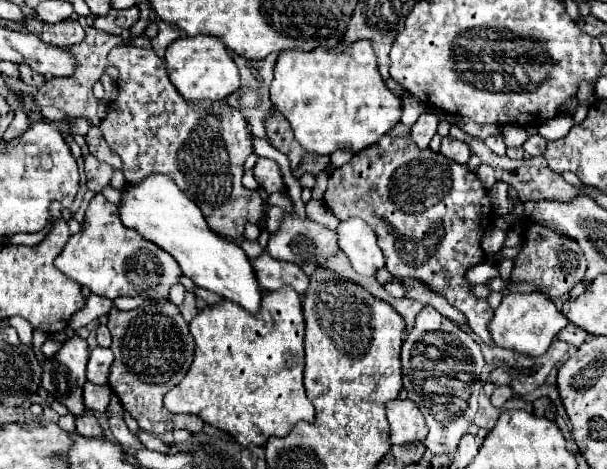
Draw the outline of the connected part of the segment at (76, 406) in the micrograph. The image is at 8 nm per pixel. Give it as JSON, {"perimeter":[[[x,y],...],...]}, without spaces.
{"perimeter":[[[73,336],[63,342],[63,348],[55,358],[43,364],[41,386],[61,404],[69,408],[73,416],[83,416],[83,384],[85,366],[89,358],[87,342],[81,336]]]}

